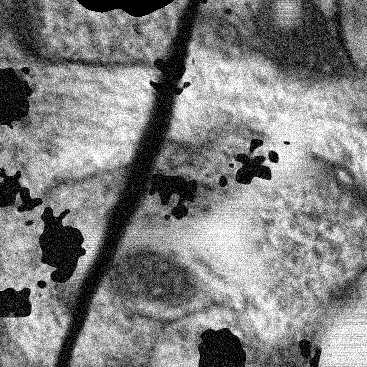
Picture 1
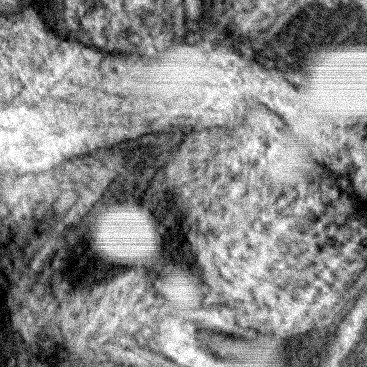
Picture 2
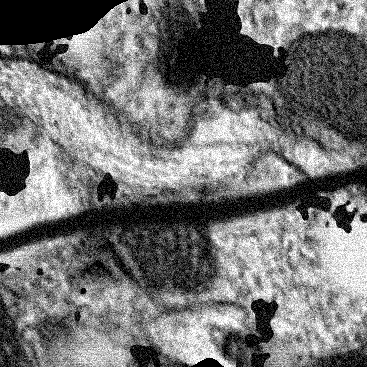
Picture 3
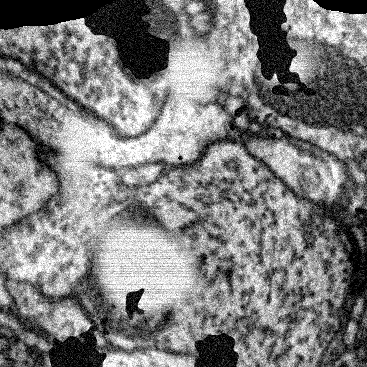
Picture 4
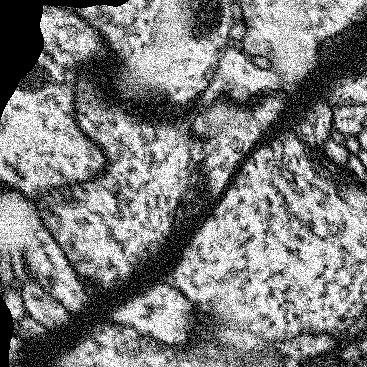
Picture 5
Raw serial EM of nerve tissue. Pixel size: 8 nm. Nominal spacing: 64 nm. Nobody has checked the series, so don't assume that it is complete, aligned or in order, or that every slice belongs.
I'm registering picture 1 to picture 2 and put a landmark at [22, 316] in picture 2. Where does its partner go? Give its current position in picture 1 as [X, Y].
[21, 330]

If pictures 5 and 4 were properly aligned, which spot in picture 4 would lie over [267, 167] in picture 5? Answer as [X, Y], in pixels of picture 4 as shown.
[252, 219]

